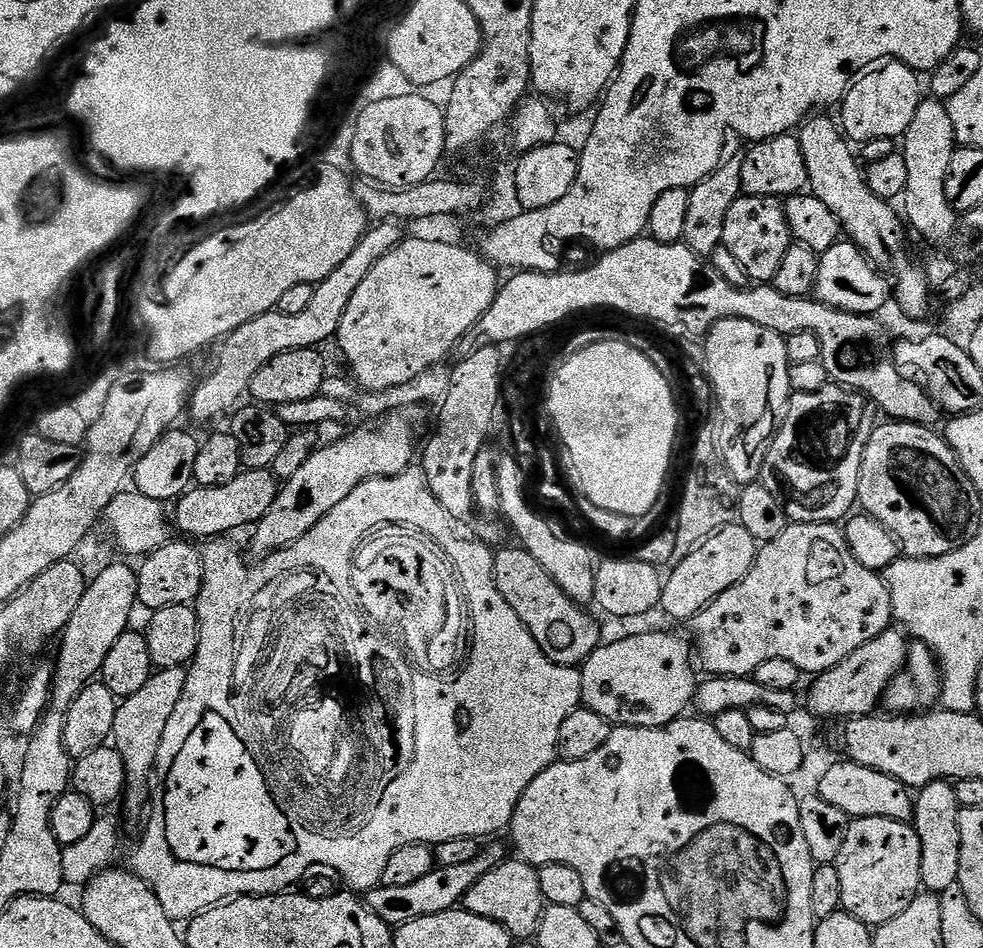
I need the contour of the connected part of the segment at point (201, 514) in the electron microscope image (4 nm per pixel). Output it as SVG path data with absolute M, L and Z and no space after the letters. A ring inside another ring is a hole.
M250 468L242 470L233 480L226 482L226 486L210 486L209 488L193 486L189 488L179 500L175 501L174 508L176 508L176 513L174 511L171 513L170 520L174 525L175 531L177 528L180 531L177 533L183 534L185 537L224 538L229 535L227 532L236 532L239 528L246 527L245 529L247 529L249 526L255 526L264 517L266 510L270 510L270 506L279 492L280 484L269 469Z

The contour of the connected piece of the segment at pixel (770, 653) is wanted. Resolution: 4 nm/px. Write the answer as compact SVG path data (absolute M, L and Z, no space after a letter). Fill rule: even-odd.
M792 522L789 523L786 530L782 530L782 534L778 534L778 538L767 541L757 551L754 566L746 574L746 578L742 578L742 582L730 586L730 590L718 594L718 598L714 598L714 602L710 602L710 606L706 606L692 619L690 628L696 635L697 641L695 640L695 643L698 645L699 667L703 671L704 668L708 671L705 673L712 676L751 677L758 670L758 666L762 666L762 662L771 662L773 658L786 658L786 662L794 662L794 666L798 666L798 670L802 674L825 672L834 666L838 666L838 662L850 658L850 654L854 654L854 650L858 650L858 646L866 646L866 642L870 642L870 638L878 638L878 634L885 632L892 623L890 590L884 584L883 575L874 570L866 570L866 566L862 566L862 562L858 562L858 558L854 558L843 531L832 522L827 524L798 524Z

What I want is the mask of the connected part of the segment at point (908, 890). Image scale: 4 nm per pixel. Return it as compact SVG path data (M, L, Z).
M852 820L835 865L842 886L841 909L869 926L879 926L890 922L890 918L898 918L898 914L902 914L902 910L906 910L906 906L910 906L922 892L922 842L915 827L903 820Z

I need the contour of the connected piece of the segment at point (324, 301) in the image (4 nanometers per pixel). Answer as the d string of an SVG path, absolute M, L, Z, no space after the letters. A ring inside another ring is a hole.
M380 222L369 227L368 231L364 233L364 237L358 242L358 246L354 246L354 251L342 261L342 266L338 266L338 270L334 270L334 274L330 274L316 285L314 298L310 301L310 307L307 310L302 310L298 314L282 314L273 310L246 322L246 326L225 336L219 345L220 353L216 356L216 365L213 366L212 373L201 384L199 381L195 385L190 401L190 416L192 412L192 416L196 420L216 420L223 412L231 413L243 401L240 399L246 396L254 374L258 374L258 370L262 370L262 366L266 366L266 362L270 362L274 358L278 358L278 354L286 354L290 350L319 349L320 344L326 343L331 336L333 339L340 331L342 314L346 314L346 306L350 306L350 298L354 298L354 290L358 290L358 286L362 286L366 274L370 274L370 270L374 270L374 266L378 266L378 262L382 258L386 258L386 254L390 254L390 250L394 250L400 241L405 239L406 232L400 228L403 227L396 222Z

